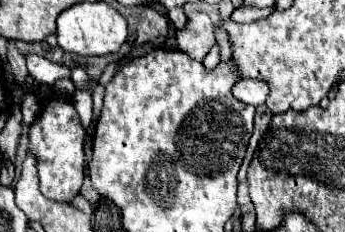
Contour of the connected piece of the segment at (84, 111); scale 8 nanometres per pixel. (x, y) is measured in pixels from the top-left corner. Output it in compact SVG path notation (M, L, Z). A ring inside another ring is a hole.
M75 91L75 95L73 95L73 105L75 105L75 109L79 111L83 125L89 129L91 117L93 117L93 113L91 113L91 109L93 109L91 91Z

